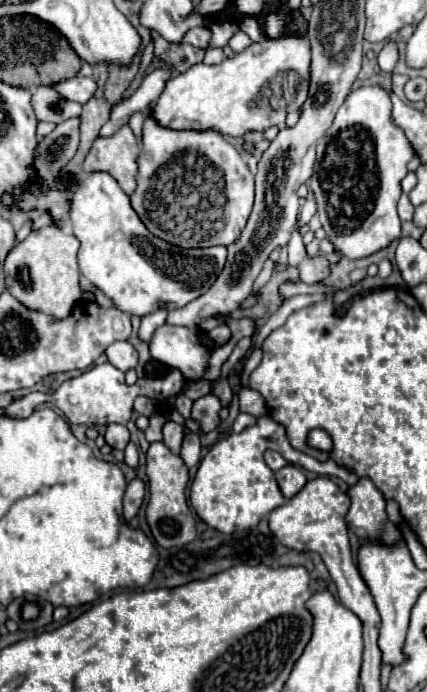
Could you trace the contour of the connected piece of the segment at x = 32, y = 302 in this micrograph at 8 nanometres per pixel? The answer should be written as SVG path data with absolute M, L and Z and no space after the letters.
M43 227L31 231L29 237L17 243L5 261L7 291L25 307L51 315L55 321L67 319L75 303L81 301L79 269L77 269L79 241L73 233L59 227Z

